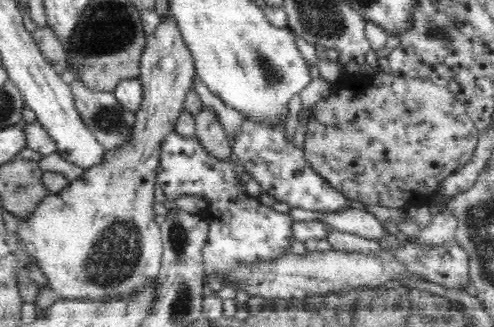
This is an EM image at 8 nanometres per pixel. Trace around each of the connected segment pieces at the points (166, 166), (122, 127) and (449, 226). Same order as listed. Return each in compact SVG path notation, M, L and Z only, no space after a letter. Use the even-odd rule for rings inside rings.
M170 131L160 145L160 168L157 183L164 191L166 200L175 202L186 195L199 196L206 201L204 212L210 212L215 219L208 220L210 225L202 256L205 268L205 284L212 290L226 288L226 274L242 264L266 264L278 256L289 252L294 241L290 213L282 213L266 206L252 197L240 183L244 166L232 160L215 160L200 139L194 135L186 138L178 132Z
M79 81L71 88L80 118L106 151L128 144L135 113L120 105L113 92L90 91Z
M448 210L442 211L432 215L428 226L423 228L413 240L425 248L440 246L440 244L455 238L457 228L458 219L456 219L456 215Z

